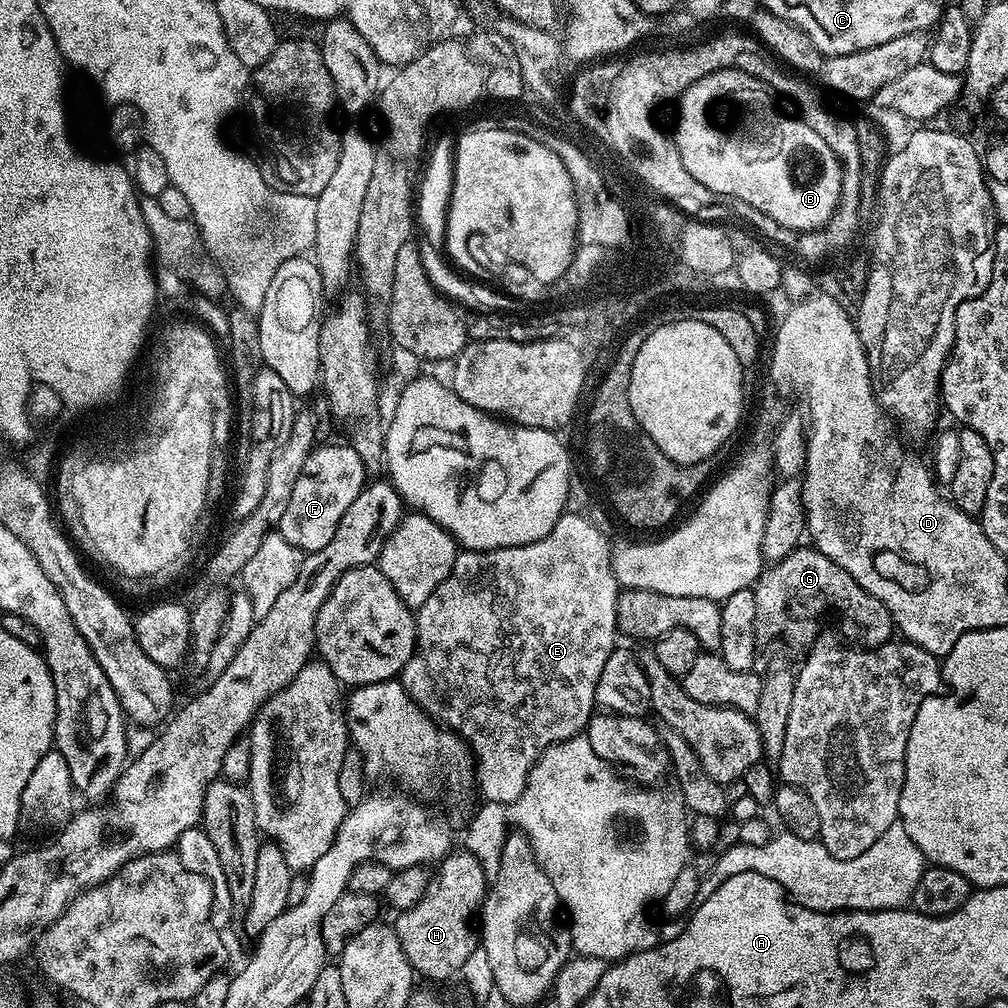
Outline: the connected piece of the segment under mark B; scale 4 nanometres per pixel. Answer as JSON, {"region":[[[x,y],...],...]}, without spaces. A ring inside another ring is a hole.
{"region":[[[725,66],[719,68],[716,72],[711,72],[705,76],[700,76],[692,82],[692,85],[685,90],[679,98],[678,107],[680,107],[680,121],[676,124],[676,132],[674,128],[674,139],[678,150],[682,154],[682,162],[686,166],[686,170],[690,170],[690,174],[694,174],[694,178],[698,178],[698,182],[702,182],[702,186],[706,186],[712,192],[716,192],[721,198],[731,198],[741,200],[742,202],[750,202],[750,206],[754,206],[754,210],[761,217],[769,216],[776,224],[781,224],[781,229],[790,232],[799,232],[801,234],[811,233],[813,230],[819,230],[831,221],[836,208],[839,206],[840,195],[842,194],[842,170],[838,158],[834,154],[834,150],[830,150],[830,146],[826,146],[826,142],[819,137],[806,124],[806,122],[796,114],[787,116],[782,109],[776,105],[777,97],[766,83],[750,74],[740,72],[735,66]]]}

